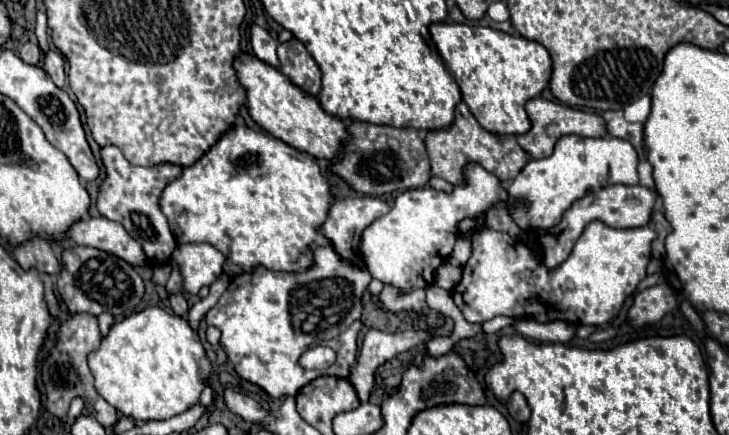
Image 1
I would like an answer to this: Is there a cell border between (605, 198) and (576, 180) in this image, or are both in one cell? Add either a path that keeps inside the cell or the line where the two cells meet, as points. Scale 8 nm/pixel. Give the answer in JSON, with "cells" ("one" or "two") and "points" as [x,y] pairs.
{"cells":"two","points":[[551,229],[558,226],[558,223],[564,218],[565,212],[577,200],[585,198],[589,192],[611,184],[637,185],[639,183]]}

